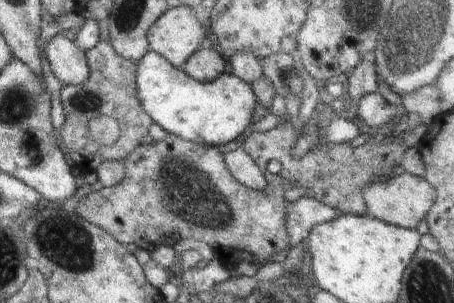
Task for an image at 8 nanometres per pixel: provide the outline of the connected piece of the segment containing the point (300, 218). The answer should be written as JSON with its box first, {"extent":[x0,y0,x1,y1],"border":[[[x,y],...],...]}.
{"extent":[271,196,339,263],"border":[[[301,196],[286,204],[286,231],[289,237],[287,251],[279,251],[271,261],[282,263],[288,256],[289,248],[297,247],[307,241],[311,228],[339,216],[337,210],[325,205],[315,197]]]}

